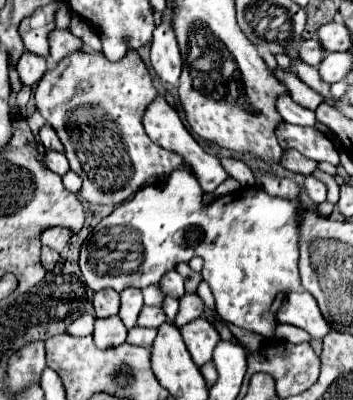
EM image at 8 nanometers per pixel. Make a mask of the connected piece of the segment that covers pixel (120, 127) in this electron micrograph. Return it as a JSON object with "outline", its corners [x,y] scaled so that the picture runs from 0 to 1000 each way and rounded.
{"outline":[[[385,125],[334,155],[300,150],[295,135],[204,130],[119,190],[96,230],[102,270],[170,340],[198,420],[232,445],[238,500],[346,510],[419,445],[476,440],[516,410],[504,385],[442,365],[408,330],[402,290],[436,240],[425,180]]]}

